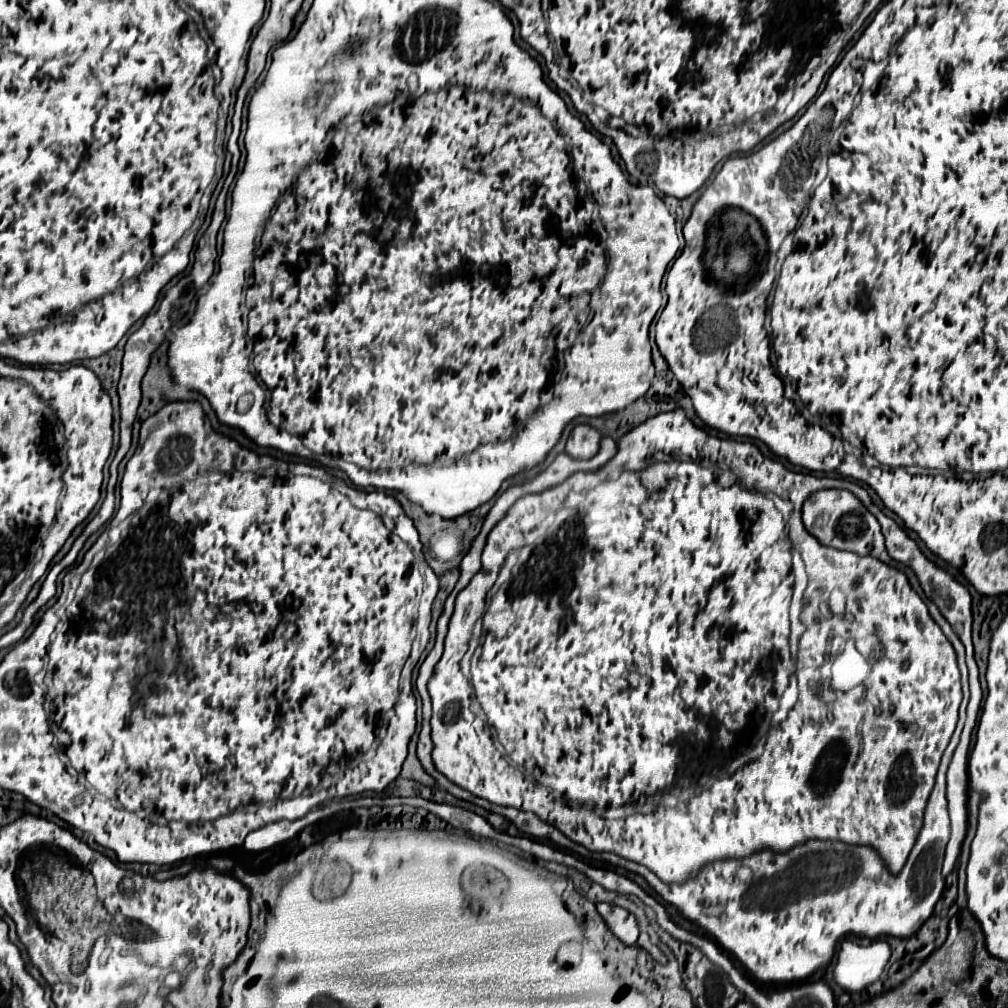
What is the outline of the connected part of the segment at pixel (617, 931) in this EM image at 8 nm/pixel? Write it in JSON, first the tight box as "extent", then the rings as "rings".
{"extent":[597,904,639,944],"rings":[[[597,904],[599,914],[603,916],[605,924],[609,926],[609,930],[625,944],[635,944],[637,936],[639,936],[639,926],[637,920],[631,912],[615,906],[615,904]]]}

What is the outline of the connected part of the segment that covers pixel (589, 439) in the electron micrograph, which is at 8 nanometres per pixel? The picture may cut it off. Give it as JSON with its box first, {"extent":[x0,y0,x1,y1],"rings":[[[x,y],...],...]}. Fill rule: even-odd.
{"extent":[565,424,601,458],"rings":[[[577,424],[565,444],[565,452],[573,458],[591,458],[599,450],[601,434],[589,424]]]}

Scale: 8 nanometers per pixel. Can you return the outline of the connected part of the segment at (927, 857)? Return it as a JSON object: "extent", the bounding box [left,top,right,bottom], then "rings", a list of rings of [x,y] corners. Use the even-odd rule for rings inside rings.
{"extent":[593,608,970,982],"rings":[[[929,608],[929,614],[955,648],[965,698],[959,708],[957,728],[941,758],[937,782],[925,810],[923,828],[899,876],[891,876],[879,856],[867,846],[849,846],[841,842],[811,842],[785,854],[763,852],[749,856],[751,860],[735,858],[713,862],[703,868],[695,880],[683,884],[665,884],[645,866],[617,858],[609,852],[593,852],[593,858],[605,858],[605,862],[613,862],[613,866],[625,866],[625,870],[643,876],[663,900],[677,906],[685,918],[713,934],[715,940],[761,982],[805,980],[819,966],[829,964],[839,940],[849,934],[867,938],[911,936],[931,916],[945,886],[941,868],[951,826],[945,798],[945,770],[949,768],[953,750],[959,742],[970,699],[965,648],[937,608]],[[741,870],[751,870],[749,882],[739,878]]]}

